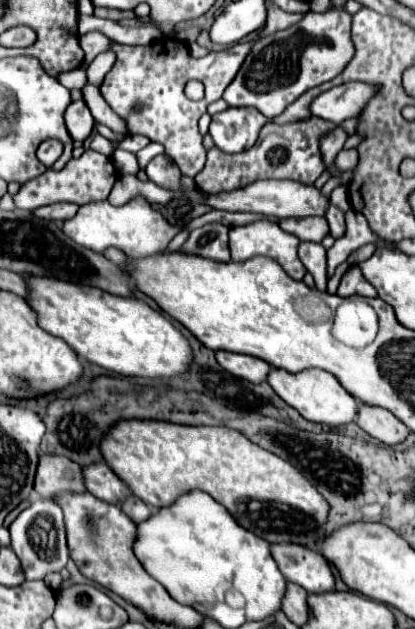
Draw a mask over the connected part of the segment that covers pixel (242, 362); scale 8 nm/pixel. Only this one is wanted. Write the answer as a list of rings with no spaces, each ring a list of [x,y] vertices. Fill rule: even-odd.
[[[215,351],[217,363],[229,371],[235,377],[247,379],[251,383],[261,383],[267,379],[269,373],[269,365],[259,359],[259,357],[251,357],[251,355],[241,355],[241,353],[229,353],[229,351]]]

